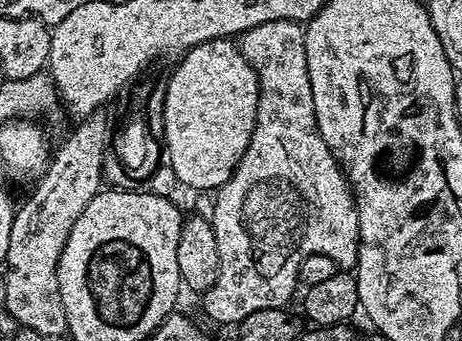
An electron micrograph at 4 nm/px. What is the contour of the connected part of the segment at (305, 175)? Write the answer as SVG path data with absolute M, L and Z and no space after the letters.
M266 21L254 29L244 32L239 36L238 46L242 57L254 69L254 73L260 82L260 96L258 97L258 117L254 125L254 133L250 137L250 145L246 153L242 155L242 161L234 169L230 181L226 181L215 192L216 208L210 214L210 222L214 233L217 235L218 253L220 254L220 275L217 281L208 291L203 292L204 311L216 323L232 323L238 325L250 313L258 313L258 309L274 309L275 307L287 308L292 299L292 294L298 288L300 278L300 267L314 253L322 253L330 257L341 268L355 268L356 259L360 255L360 226L358 225L358 209L356 208L356 197L352 193L352 185L340 166L338 160L332 156L332 151L322 141L322 133L318 129L318 121L314 117L314 93L310 89L310 77L306 69L306 37L304 27L294 21Z

